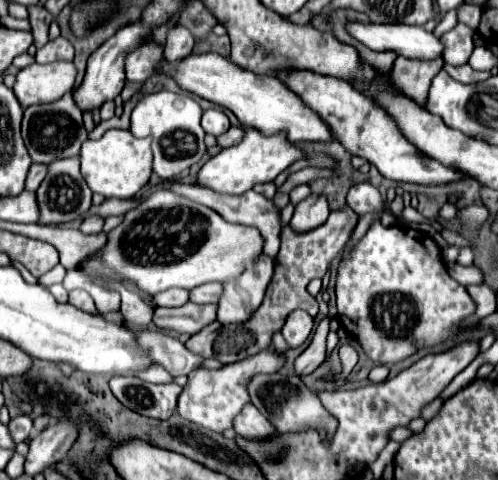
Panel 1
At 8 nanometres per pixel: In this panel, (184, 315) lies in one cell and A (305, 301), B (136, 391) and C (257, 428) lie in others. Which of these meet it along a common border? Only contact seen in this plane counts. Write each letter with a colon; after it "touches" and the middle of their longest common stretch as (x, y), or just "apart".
A: touches (203, 327)
B: apart
C: apart

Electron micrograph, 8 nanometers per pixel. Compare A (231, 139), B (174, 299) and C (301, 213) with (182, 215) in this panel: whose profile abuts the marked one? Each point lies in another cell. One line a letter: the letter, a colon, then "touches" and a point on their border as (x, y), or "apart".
A: apart
B: touches (170, 288)
C: apart

